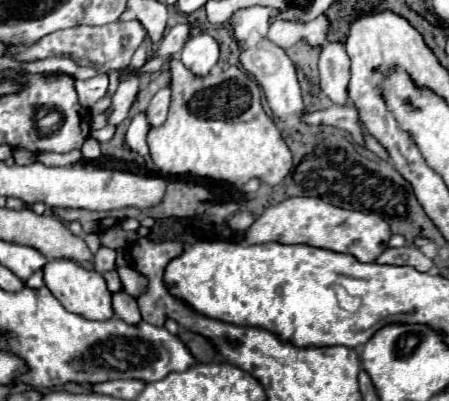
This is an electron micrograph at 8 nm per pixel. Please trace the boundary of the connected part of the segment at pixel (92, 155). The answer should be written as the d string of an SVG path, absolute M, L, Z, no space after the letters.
M88 138L82 146L82 156L86 160L96 160L96 158L100 158L100 154L102 154L100 152L100 142L96 138Z

